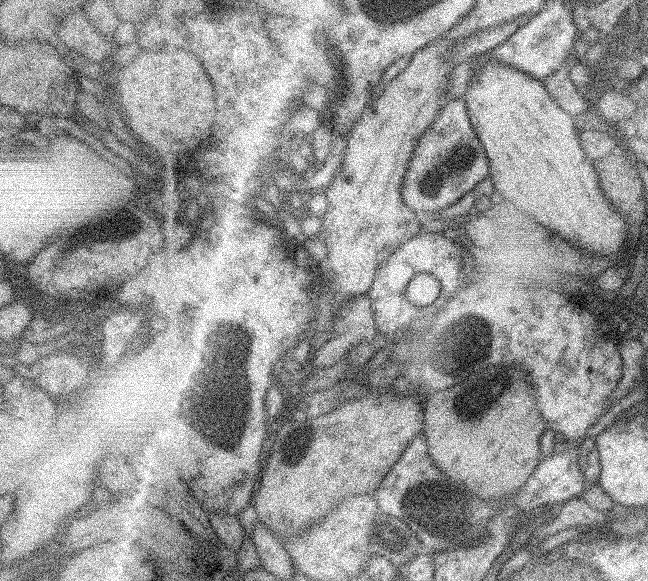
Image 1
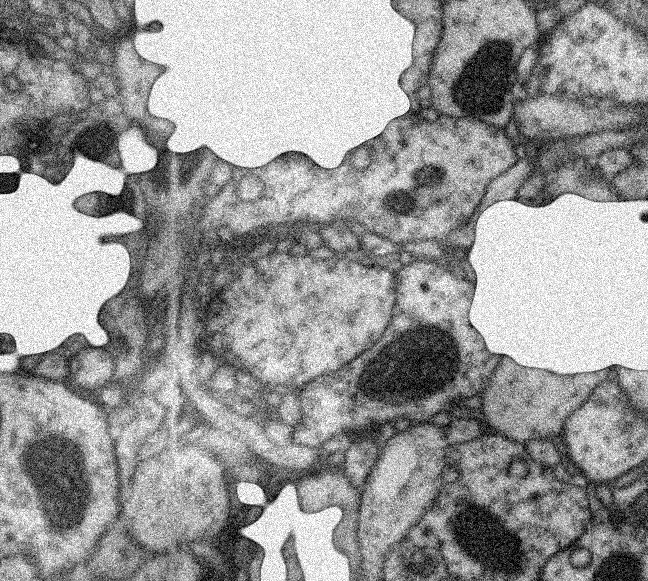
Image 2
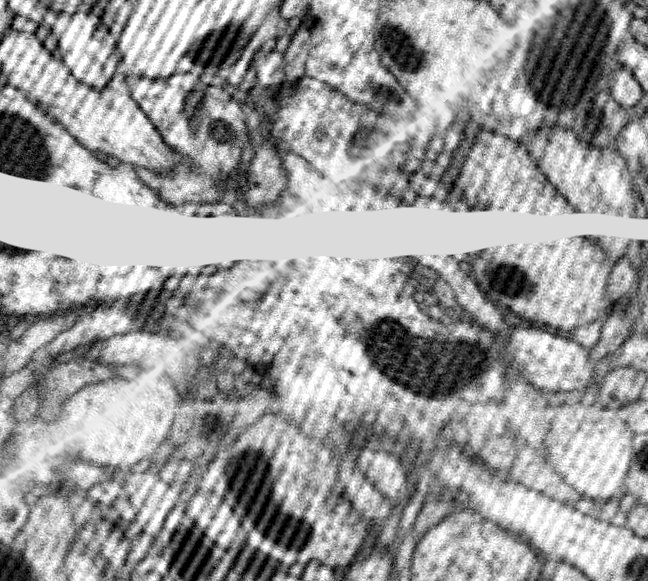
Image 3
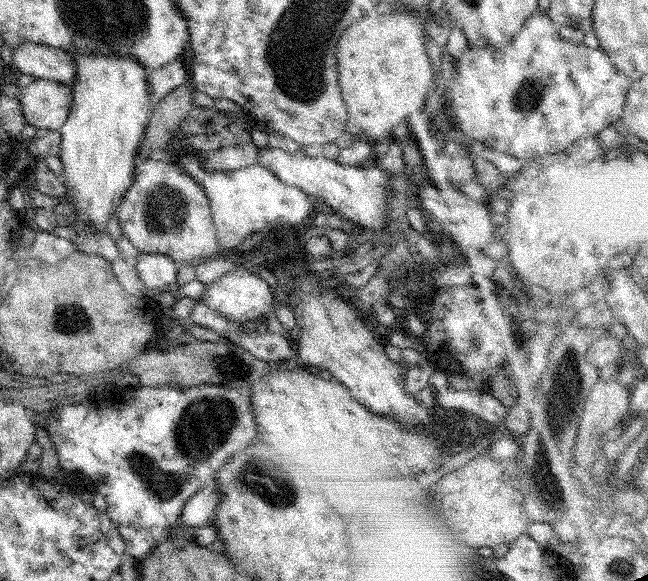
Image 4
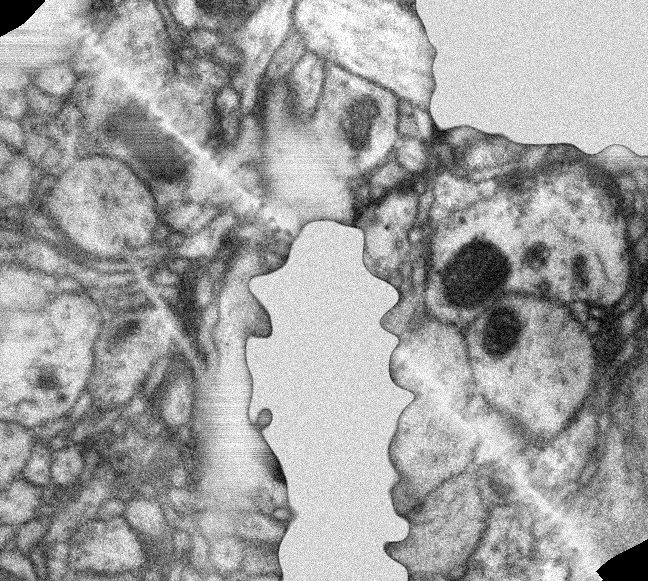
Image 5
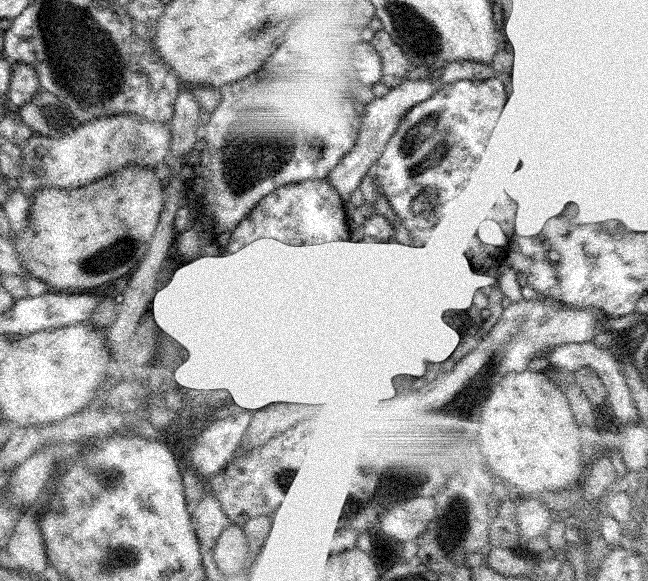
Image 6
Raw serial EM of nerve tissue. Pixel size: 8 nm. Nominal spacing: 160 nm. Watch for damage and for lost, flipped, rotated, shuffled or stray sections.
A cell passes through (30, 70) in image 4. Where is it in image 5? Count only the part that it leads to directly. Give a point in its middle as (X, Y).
(265, 31)

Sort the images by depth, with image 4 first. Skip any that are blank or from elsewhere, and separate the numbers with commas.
4, 5, 1, 3, 6, 2

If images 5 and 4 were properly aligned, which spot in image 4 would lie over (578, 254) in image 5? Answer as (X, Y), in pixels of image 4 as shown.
(142, 480)

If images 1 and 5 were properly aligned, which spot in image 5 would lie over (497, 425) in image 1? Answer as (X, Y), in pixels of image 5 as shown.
(538, 321)

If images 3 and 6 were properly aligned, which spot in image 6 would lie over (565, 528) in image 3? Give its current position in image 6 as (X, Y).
(49, 484)

